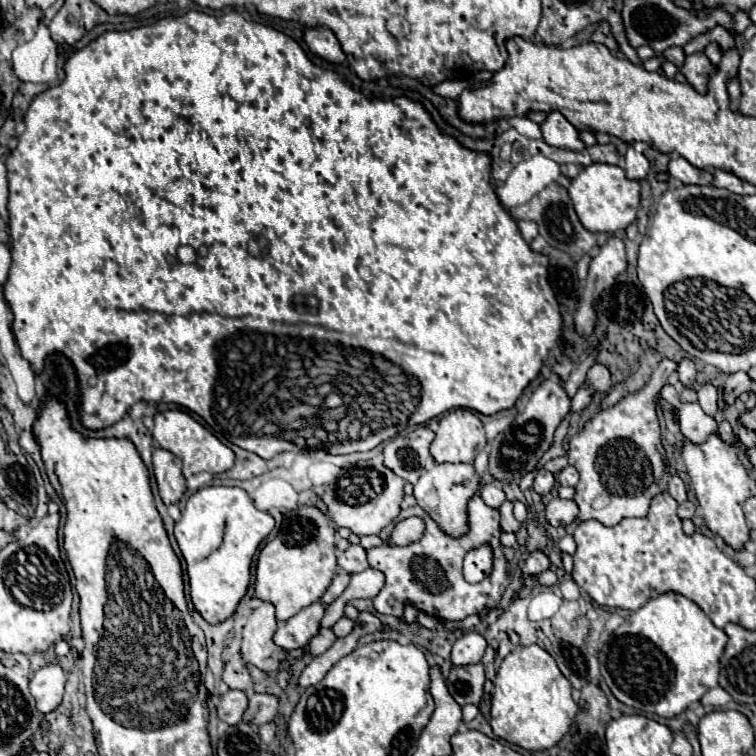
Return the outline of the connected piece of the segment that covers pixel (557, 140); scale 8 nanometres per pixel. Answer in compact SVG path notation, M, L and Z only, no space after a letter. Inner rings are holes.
M559 111L549 113L541 129L543 129L543 139L551 147L571 149L571 151L581 151L585 147L585 143L579 139L579 131Z

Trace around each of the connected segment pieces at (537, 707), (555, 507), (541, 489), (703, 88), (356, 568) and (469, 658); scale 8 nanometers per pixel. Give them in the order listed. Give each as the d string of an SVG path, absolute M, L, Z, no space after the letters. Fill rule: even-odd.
M539 645L521 647L509 653L493 683L495 693L491 697L489 723L497 737L527 751L541 751L551 749L569 731L579 709L571 697L571 683L563 677L555 659Z
M553 499L553 501L549 501L545 511L547 511L547 521L553 527L559 527L559 525L565 527L571 521L575 521L579 515L579 507L571 499Z
M541 469L535 477L535 483L533 483L533 489L539 493L539 495L547 495L551 489L555 487L555 475L549 473L547 469Z
M693 53L693 55L687 55L681 73L685 75L687 83L689 83L697 93L705 95L705 93L707 93L707 83L709 83L709 79L711 79L711 75L717 73L717 67L707 59L705 53Z
M349 545L349 549L337 553L339 567L349 573L359 573L369 567L367 563L367 551L361 545Z
M475 631L463 633L453 643L451 663L455 667L465 667L465 665L471 665L471 663L479 663L483 653L485 653L485 649L487 649L487 641L483 639L483 635L475 633Z

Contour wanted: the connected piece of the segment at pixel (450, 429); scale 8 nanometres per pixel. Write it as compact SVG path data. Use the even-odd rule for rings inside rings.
M455 409L439 419L431 455L437 463L467 463L475 459L475 447L479 451L485 441L483 423L469 409Z

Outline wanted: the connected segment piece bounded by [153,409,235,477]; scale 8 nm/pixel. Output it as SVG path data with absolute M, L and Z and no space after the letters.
M169 409L155 415L153 425L153 439L173 455L177 455L183 461L183 475L191 477L195 473L223 473L231 469L235 461L235 453L223 445L211 431L207 431L201 423L197 423L189 413L183 413L179 409Z

